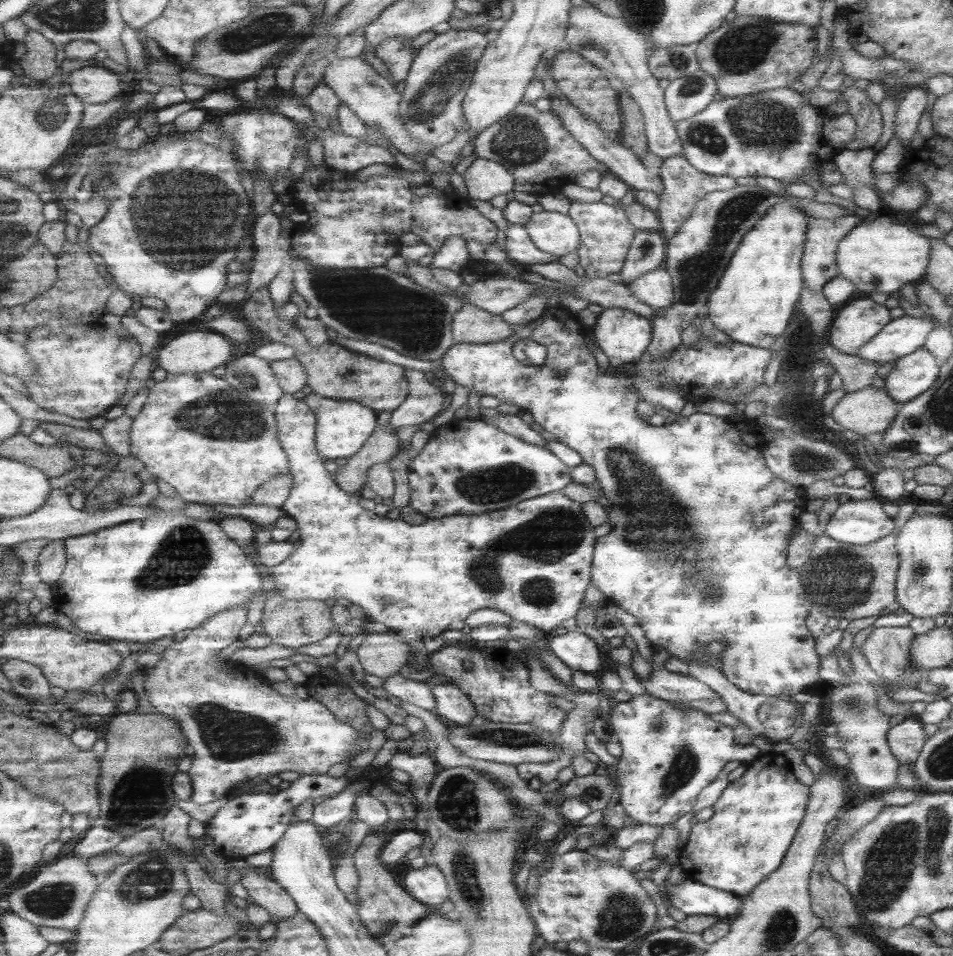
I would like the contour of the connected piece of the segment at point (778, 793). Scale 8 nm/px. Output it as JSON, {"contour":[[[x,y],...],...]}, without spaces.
{"contour":[[[774,750],[758,756],[747,765],[746,771],[738,780],[730,782],[725,788],[713,806],[712,817],[692,827],[687,844],[680,849],[679,854],[684,878],[710,888],[731,892],[741,898],[746,896],[782,864],[782,859],[804,818],[808,800],[809,785],[794,778],[792,767],[784,756]]]}

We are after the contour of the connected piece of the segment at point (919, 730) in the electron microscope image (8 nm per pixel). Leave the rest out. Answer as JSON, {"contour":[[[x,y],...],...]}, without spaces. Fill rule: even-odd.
{"contour":[[[916,716],[891,726],[887,734],[890,750],[902,764],[910,764],[918,758],[926,738],[923,724]]]}

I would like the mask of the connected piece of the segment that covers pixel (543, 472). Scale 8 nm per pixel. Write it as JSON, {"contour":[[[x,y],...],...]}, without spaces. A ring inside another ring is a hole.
{"contour":[[[480,417],[459,420],[460,422],[450,422],[450,426],[444,425],[435,429],[426,450],[410,465],[412,508],[429,520],[458,515],[478,516],[510,508],[525,500],[561,491],[572,481],[571,468],[548,448],[540,448],[512,436]]]}

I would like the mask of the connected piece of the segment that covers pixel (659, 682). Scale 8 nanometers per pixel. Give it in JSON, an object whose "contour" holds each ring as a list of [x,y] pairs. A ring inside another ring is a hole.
{"contour":[[[654,668],[649,678],[639,678],[638,674],[636,674],[636,677],[649,694],[662,700],[688,703],[691,700],[714,700],[715,698],[721,698],[719,694],[710,690],[709,686],[698,682],[695,678],[683,675],[682,673],[668,671],[665,668]]]}

